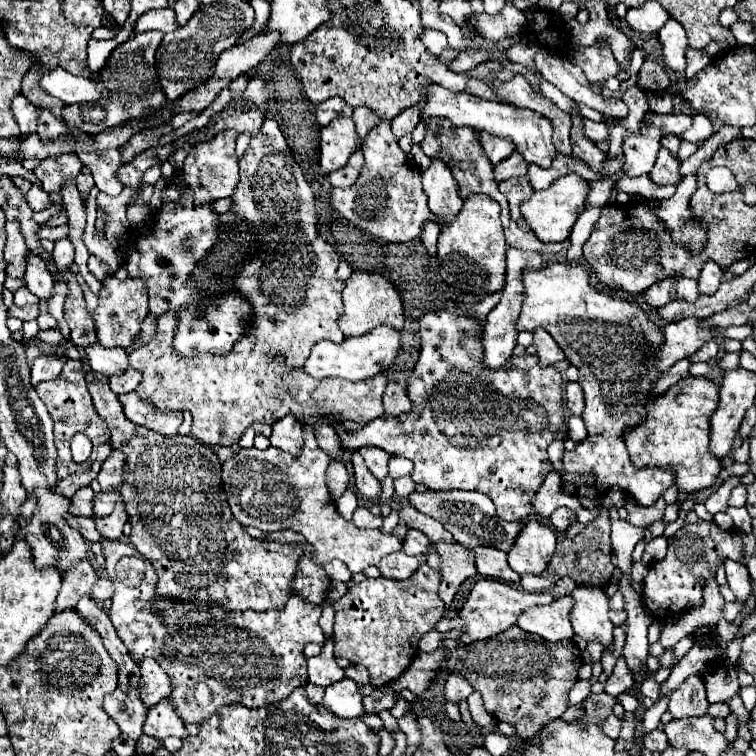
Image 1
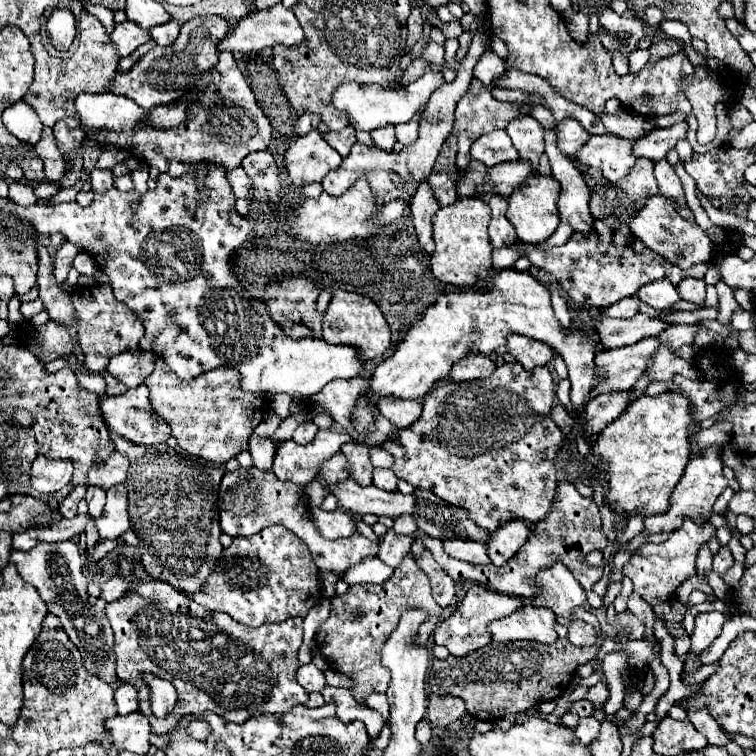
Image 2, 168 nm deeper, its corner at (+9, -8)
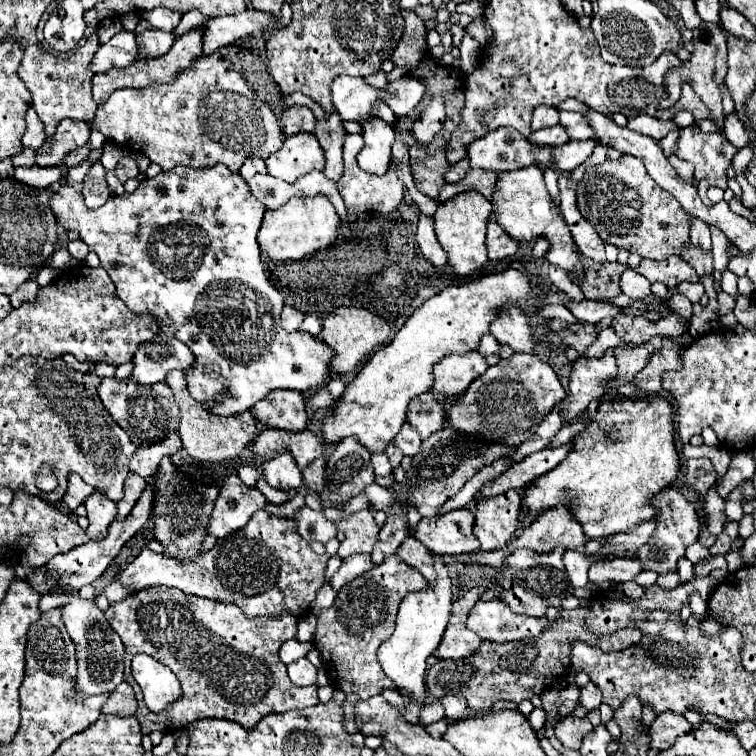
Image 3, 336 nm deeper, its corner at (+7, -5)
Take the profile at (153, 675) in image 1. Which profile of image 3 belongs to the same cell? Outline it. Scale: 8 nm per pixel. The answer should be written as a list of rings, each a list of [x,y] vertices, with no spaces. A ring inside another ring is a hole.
[[[121,683],[117,685],[117,689],[109,695],[107,703],[103,705],[103,713],[113,713],[113,715],[133,715],[137,709],[137,701],[135,701],[135,693],[131,689],[129,683]]]

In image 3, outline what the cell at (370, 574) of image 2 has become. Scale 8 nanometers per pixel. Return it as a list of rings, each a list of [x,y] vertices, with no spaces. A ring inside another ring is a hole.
[[[367,553],[351,555],[351,557],[343,559],[343,563],[341,563],[339,571],[337,571],[337,573],[335,573],[335,577],[331,579],[331,587],[333,587],[335,591],[339,591],[345,583],[353,581],[355,577],[359,577],[361,573],[367,573],[367,571],[369,571],[369,569],[373,569],[373,567],[375,567],[375,563],[373,563],[371,555],[367,555]]]

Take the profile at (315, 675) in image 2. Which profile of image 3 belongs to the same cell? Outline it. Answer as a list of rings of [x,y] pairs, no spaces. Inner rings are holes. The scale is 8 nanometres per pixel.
[[[303,657],[303,659],[287,665],[287,669],[289,669],[289,679],[293,685],[299,685],[299,687],[317,685],[317,669],[311,665],[309,659]]]

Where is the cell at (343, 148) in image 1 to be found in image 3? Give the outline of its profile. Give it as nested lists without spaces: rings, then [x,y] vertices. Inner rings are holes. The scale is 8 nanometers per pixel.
[[[297,133],[293,137],[285,137],[283,147],[269,155],[265,163],[269,175],[295,183],[297,177],[307,171],[323,171],[325,153],[313,133]]]

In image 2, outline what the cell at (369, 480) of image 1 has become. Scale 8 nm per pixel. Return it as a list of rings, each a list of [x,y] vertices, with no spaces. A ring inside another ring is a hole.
[[[335,454],[335,456],[331,456],[331,458],[319,468],[319,472],[321,472],[321,476],[323,476],[323,480],[325,480],[327,484],[335,484],[335,482],[339,482],[339,480],[349,478],[345,466],[347,466],[347,458],[343,458],[341,454]]]

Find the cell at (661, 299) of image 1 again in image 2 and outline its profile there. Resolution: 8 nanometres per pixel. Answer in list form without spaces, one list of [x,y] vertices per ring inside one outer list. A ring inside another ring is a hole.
[[[623,298],[617,304],[601,308],[601,314],[607,314],[611,318],[633,318],[639,312],[639,304],[641,302],[637,298]]]

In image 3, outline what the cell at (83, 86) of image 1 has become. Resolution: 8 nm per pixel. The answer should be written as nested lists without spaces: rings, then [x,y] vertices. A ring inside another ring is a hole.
[[[215,51],[211,57],[201,55],[173,83],[153,85],[149,89],[113,91],[111,97],[103,105],[99,105],[95,119],[89,121],[89,125],[93,129],[99,129],[111,143],[129,145],[133,141],[133,151],[161,165],[163,171],[169,171],[175,165],[209,167],[215,163],[223,163],[233,173],[237,173],[247,157],[267,159],[271,153],[281,149],[285,139],[285,135],[281,133],[279,119],[271,111],[271,107],[257,97],[245,77],[235,69],[231,59],[223,57],[219,51]]]

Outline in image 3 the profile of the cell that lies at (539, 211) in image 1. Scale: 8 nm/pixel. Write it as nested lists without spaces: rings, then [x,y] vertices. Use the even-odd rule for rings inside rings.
[[[529,165],[529,167],[517,169],[517,171],[501,173],[497,193],[493,197],[493,207],[497,213],[499,225],[515,241],[531,241],[535,237],[545,237],[551,243],[551,257],[549,257],[551,263],[563,267],[565,271],[581,269],[581,261],[575,255],[577,245],[573,243],[569,227],[565,225],[565,219],[561,217],[553,197],[549,195],[545,181],[543,181],[543,171],[537,165]]]

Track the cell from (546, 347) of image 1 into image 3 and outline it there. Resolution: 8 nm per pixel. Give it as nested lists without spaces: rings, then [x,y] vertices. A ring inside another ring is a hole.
[[[517,305],[505,307],[491,325],[491,335],[517,353],[535,353],[537,341],[527,315]]]

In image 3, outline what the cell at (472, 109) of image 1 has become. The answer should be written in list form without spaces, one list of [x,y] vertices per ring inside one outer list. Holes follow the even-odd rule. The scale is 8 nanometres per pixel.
[[[341,75],[331,85],[333,105],[341,119],[361,123],[365,117],[371,117],[371,111],[377,107],[377,103],[383,103],[385,99],[383,89],[377,89],[369,83],[365,83],[363,77],[351,77]]]

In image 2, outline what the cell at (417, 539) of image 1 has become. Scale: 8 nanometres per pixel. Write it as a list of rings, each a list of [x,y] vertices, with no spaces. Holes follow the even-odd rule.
[[[387,530],[387,534],[381,538],[377,558],[387,566],[397,568],[399,562],[409,554],[411,544],[413,544],[411,536],[403,536],[403,534],[395,534],[393,530]]]

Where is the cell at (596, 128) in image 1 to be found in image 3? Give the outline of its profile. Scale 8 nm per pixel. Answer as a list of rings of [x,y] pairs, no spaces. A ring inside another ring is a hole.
[[[555,125],[555,127],[545,127],[541,131],[533,131],[529,135],[529,141],[537,143],[537,145],[553,145],[553,147],[557,147],[557,145],[565,145],[569,141],[569,135],[561,125]]]

